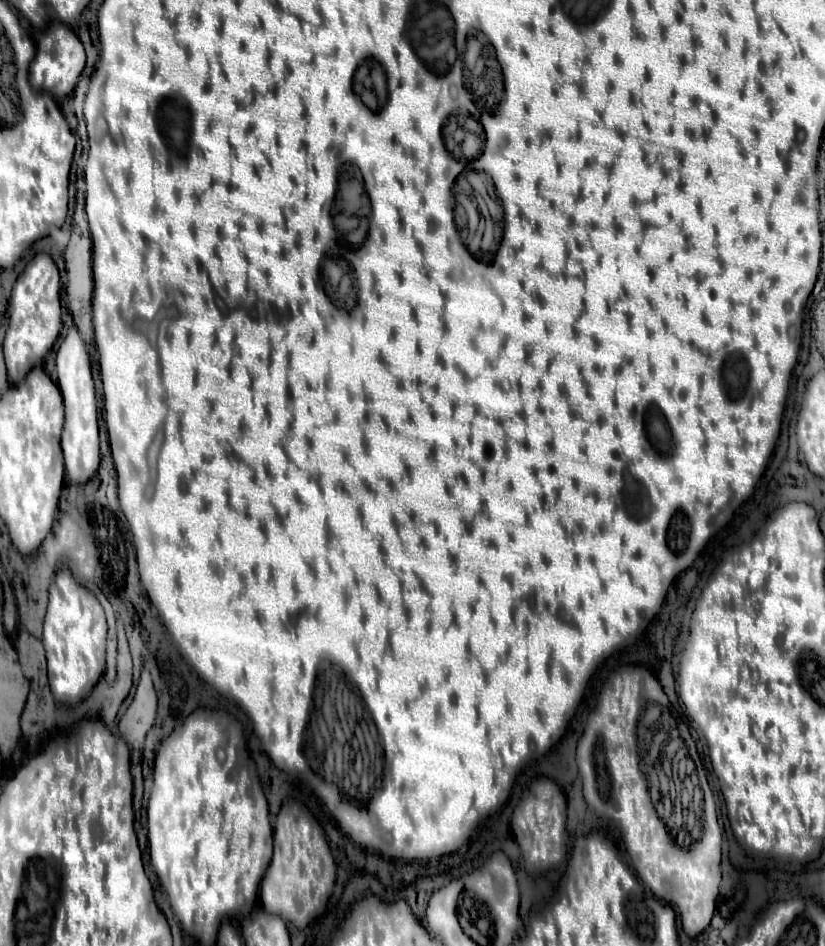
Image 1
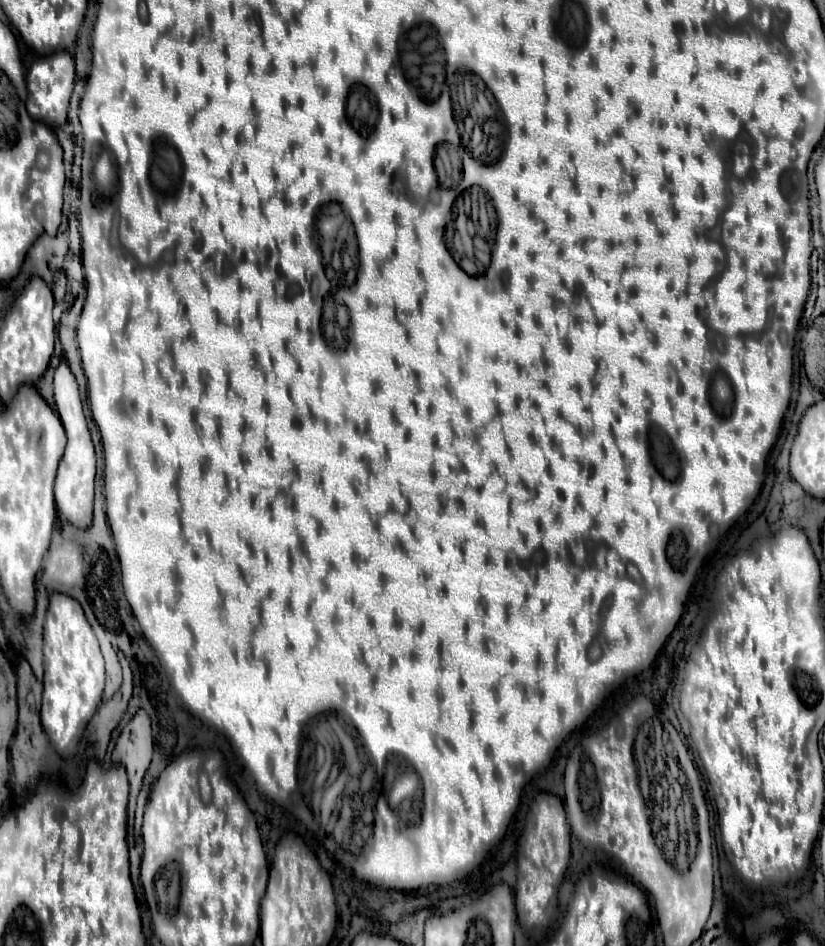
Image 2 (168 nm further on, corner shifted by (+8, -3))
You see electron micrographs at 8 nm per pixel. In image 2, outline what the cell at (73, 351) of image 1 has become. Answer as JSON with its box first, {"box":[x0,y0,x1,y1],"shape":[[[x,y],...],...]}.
{"box":[55,360,95,528],"shape":[[[63,360],[59,368],[55,370],[55,404],[59,418],[67,432],[67,448],[61,458],[57,478],[55,478],[55,504],[59,510],[61,520],[77,526],[77,528],[89,528],[93,520],[93,482],[95,482],[95,448],[89,436],[87,420],[83,416],[83,406],[79,398],[79,388],[75,382],[75,376],[71,374],[67,362]]]}

